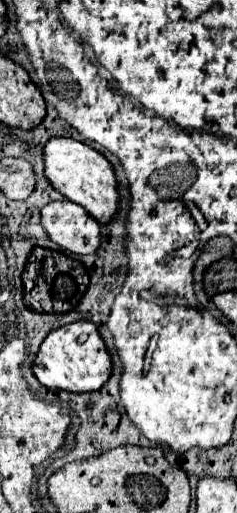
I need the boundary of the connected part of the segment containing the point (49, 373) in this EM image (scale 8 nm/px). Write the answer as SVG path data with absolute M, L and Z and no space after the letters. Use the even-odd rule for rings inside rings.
M77 321L65 327L59 327L47 335L47 339L41 343L33 373L35 377L45 385L53 389L63 389L71 393L87 393L87 391L99 391L111 377L113 365L111 355L101 339L95 323L91 321Z

